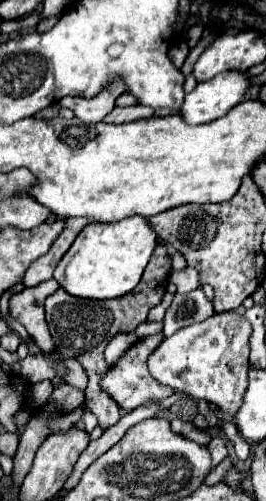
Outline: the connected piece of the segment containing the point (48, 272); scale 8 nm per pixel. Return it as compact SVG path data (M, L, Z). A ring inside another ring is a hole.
M67 218L67 224L63 228L63 232L59 234L59 238L53 242L51 250L47 254L43 254L41 258L37 258L29 270L23 276L23 284L25 286L37 286L49 278L53 278L53 270L59 264L63 254L69 250L69 246L73 244L75 236L89 224L87 218Z

